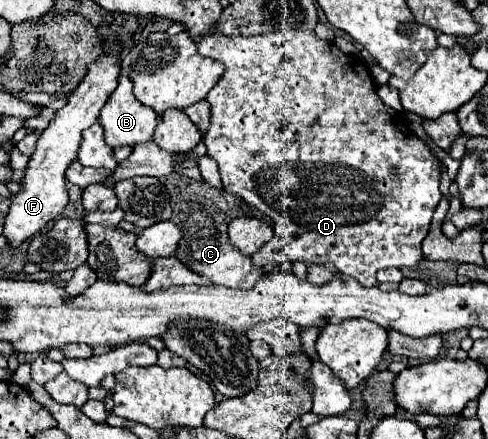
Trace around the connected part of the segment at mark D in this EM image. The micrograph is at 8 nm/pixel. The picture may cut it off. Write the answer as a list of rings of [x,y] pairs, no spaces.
[[[273,31],[273,33],[263,33],[263,35],[251,35],[251,37],[227,37],[221,33],[211,33],[209,37],[203,37],[197,41],[197,51],[203,57],[217,59],[225,65],[225,73],[221,81],[209,91],[207,101],[211,105],[211,125],[203,137],[203,143],[207,147],[207,157],[217,161],[223,189],[227,193],[233,193],[253,205],[255,209],[263,211],[267,217],[273,221],[275,235],[269,243],[261,247],[253,255],[253,263],[257,267],[265,267],[269,263],[285,263],[285,261],[301,261],[305,265],[325,265],[331,263],[337,267],[337,273],[343,277],[353,277],[359,281],[363,287],[375,287],[377,285],[377,271],[387,269],[387,267],[415,267],[423,259],[421,243],[429,233],[433,213],[441,201],[441,191],[439,191],[439,181],[443,167],[435,159],[435,155],[429,151],[429,147],[409,129],[403,113],[387,107],[379,95],[377,95],[377,85],[373,83],[367,65],[361,59],[349,57],[343,51],[337,49],[335,43],[323,41],[315,35],[315,31]]]

